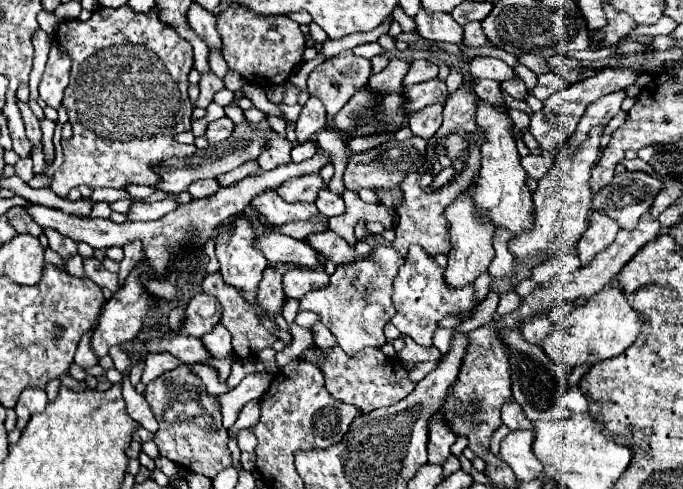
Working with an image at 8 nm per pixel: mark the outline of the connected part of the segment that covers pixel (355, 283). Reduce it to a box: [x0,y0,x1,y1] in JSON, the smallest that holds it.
[300,244,402,356]

